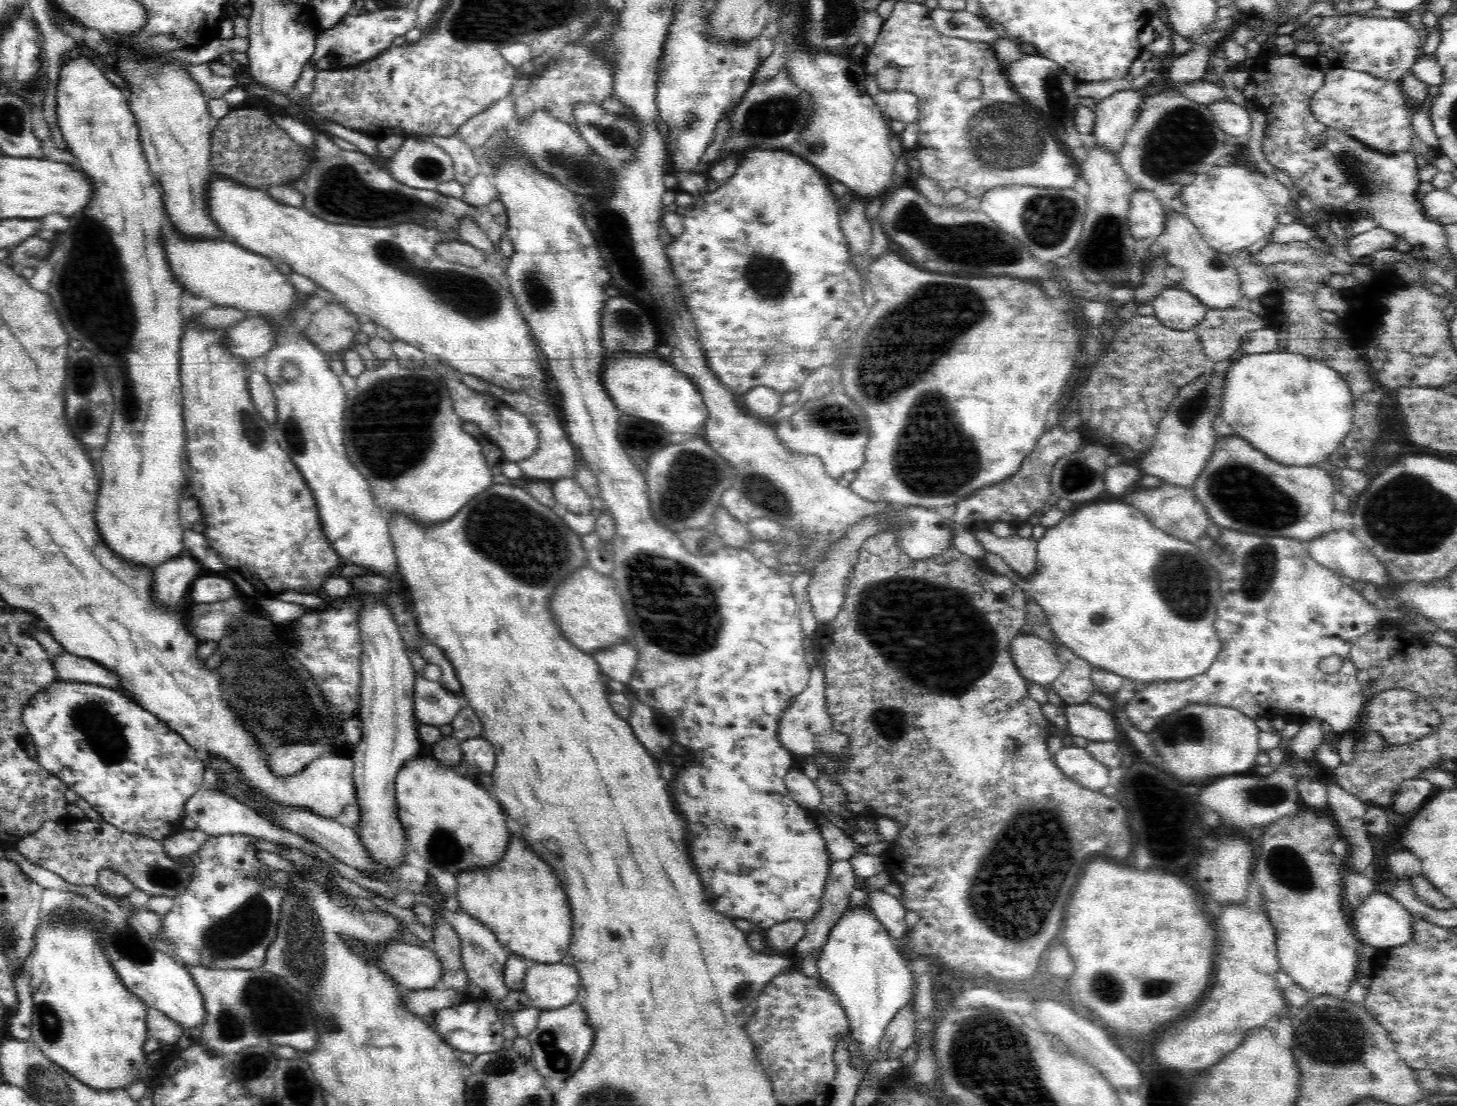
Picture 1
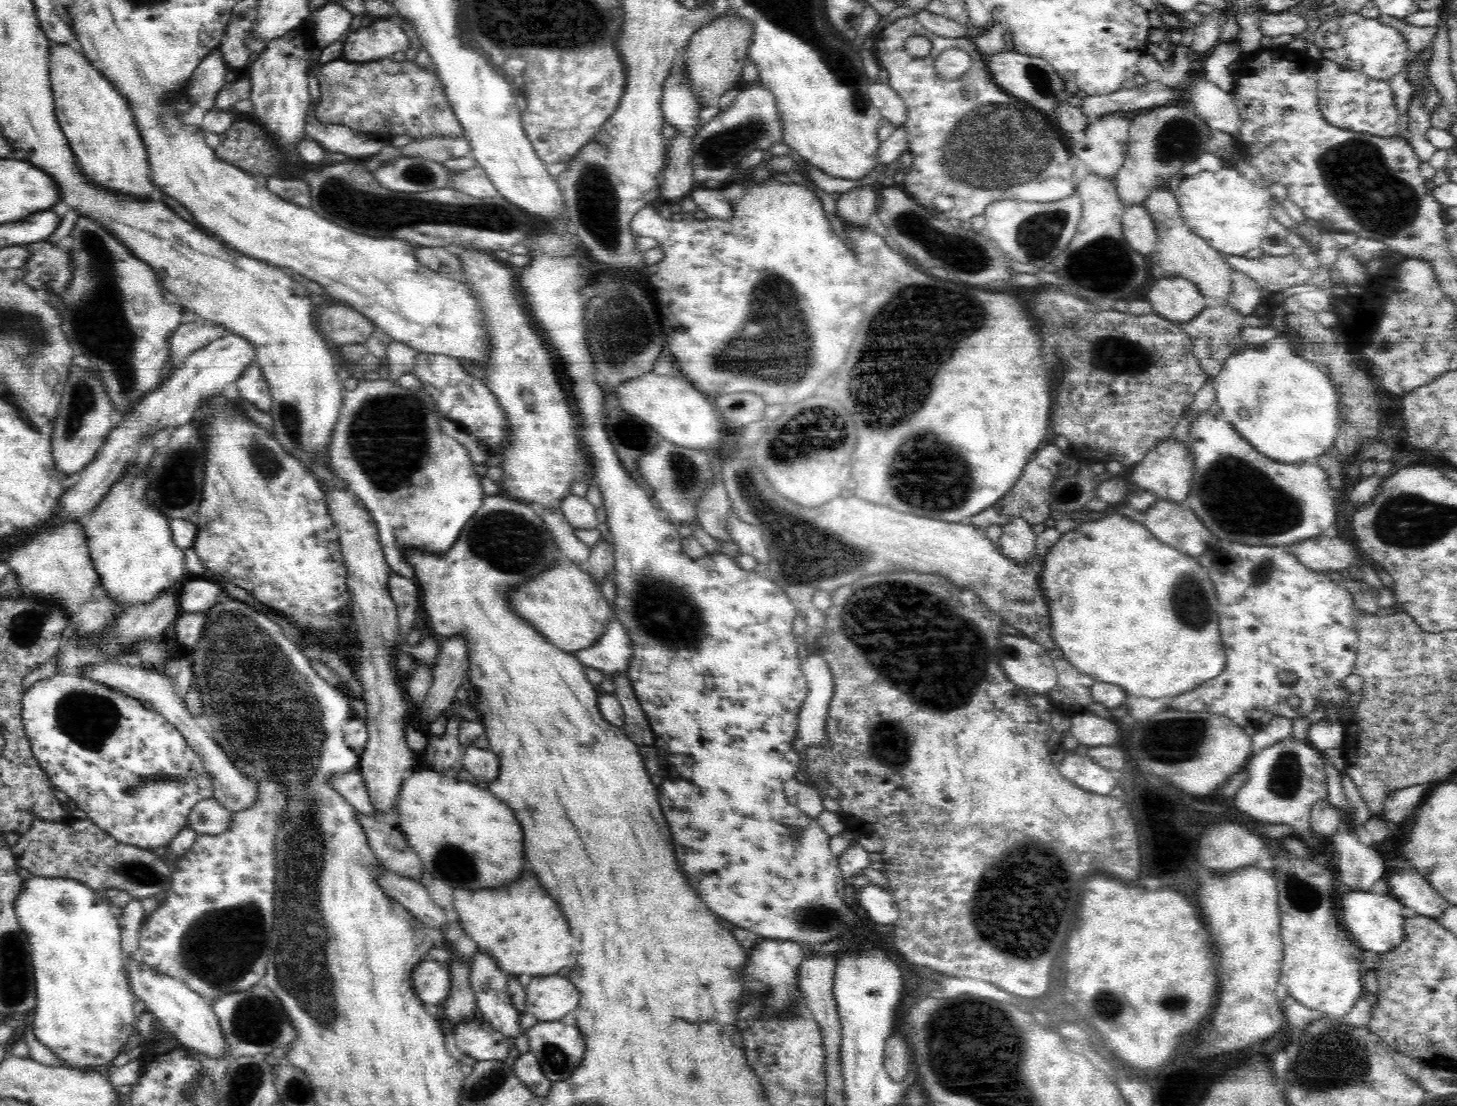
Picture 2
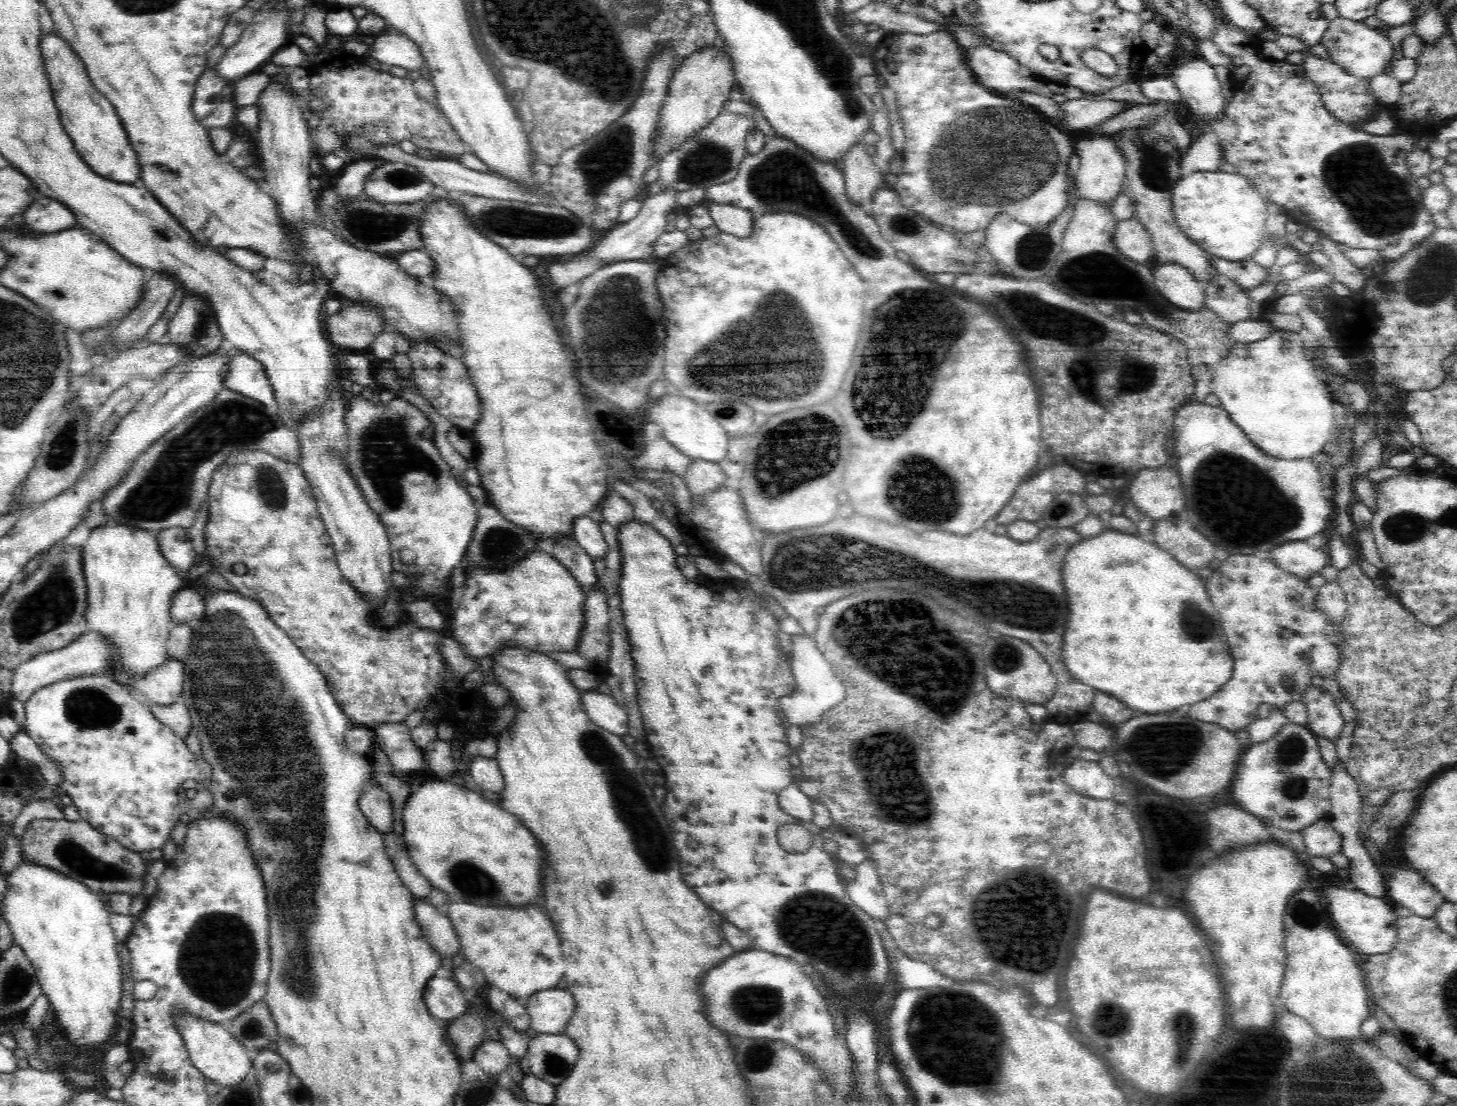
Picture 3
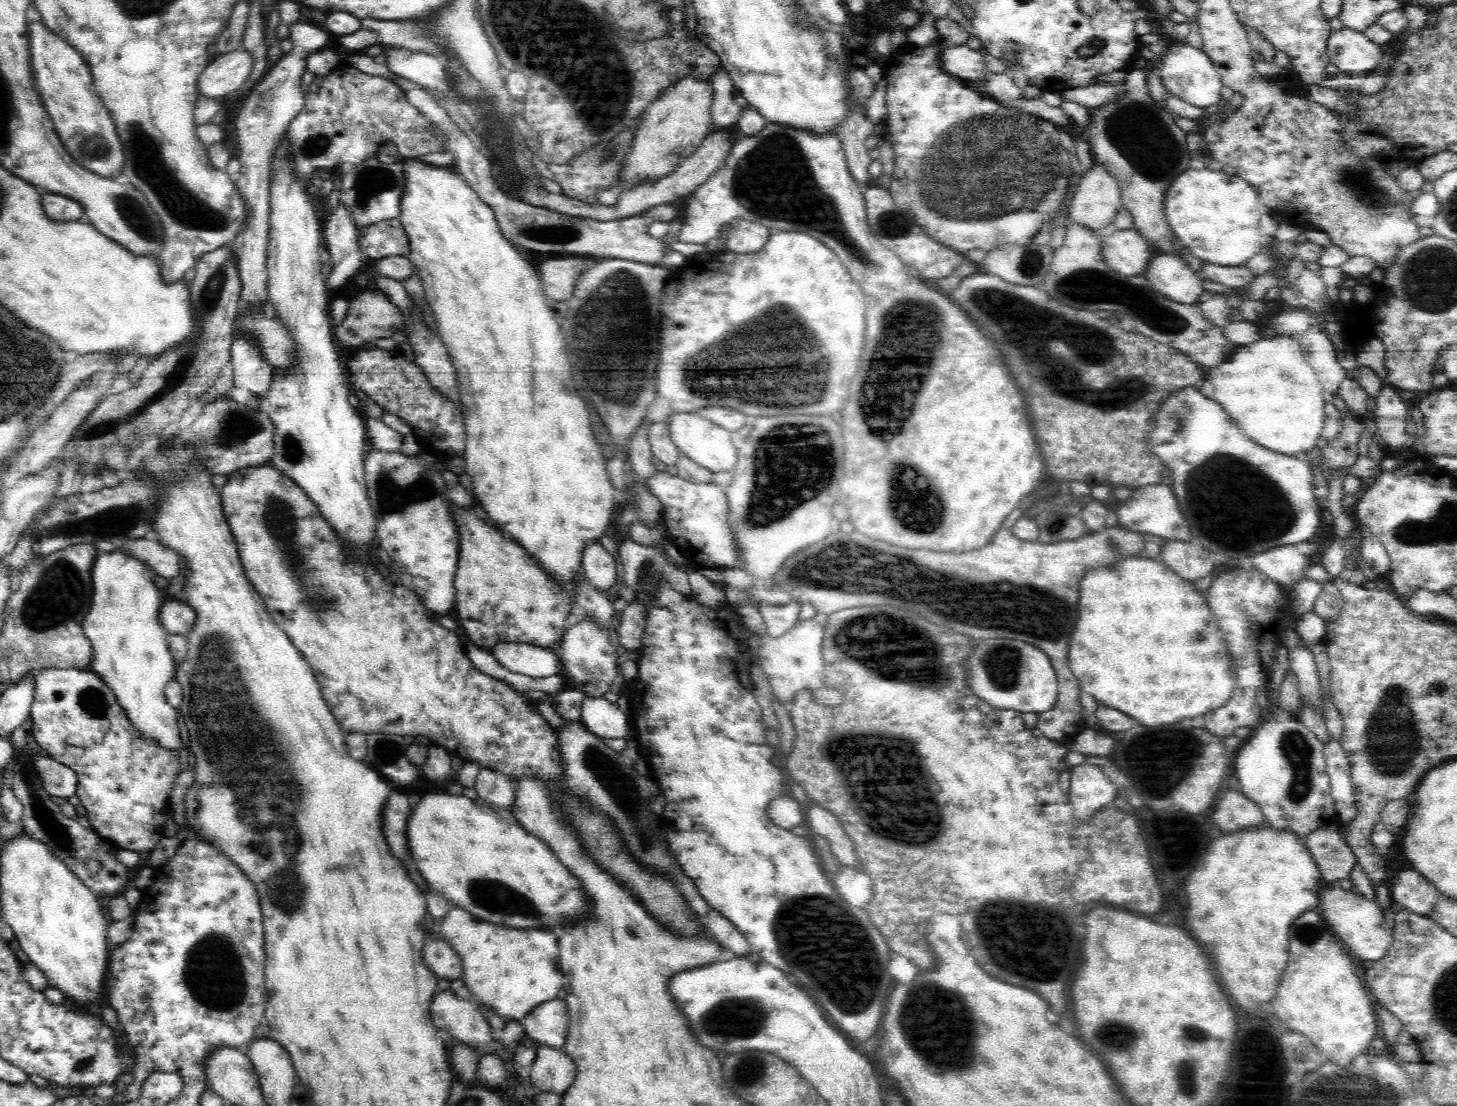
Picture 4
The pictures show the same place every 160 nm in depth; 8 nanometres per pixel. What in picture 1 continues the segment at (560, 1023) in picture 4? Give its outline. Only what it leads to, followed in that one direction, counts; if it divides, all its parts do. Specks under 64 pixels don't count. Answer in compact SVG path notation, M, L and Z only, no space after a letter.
M533 963L528 968L525 992L538 1010L556 1010L574 1003L581 991L581 978L572 965Z

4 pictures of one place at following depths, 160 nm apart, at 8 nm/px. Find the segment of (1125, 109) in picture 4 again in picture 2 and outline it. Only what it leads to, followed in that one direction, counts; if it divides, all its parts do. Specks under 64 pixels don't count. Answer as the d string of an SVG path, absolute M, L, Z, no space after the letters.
M1165 183L1154 189L1142 202L1143 207L1152 215L1157 231L1157 244L1154 251L1149 253L1152 254L1150 258L1154 264L1152 274L1156 279L1180 275L1196 284L1203 296L1220 303L1232 292L1234 270L1225 263L1228 254L1212 248L1206 239L1188 228L1181 218L1181 208L1174 193Z

